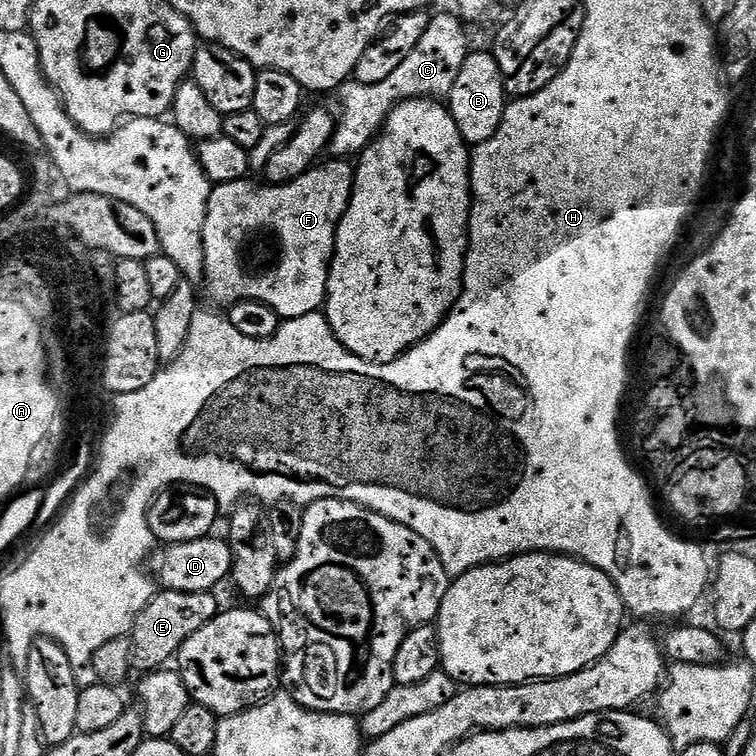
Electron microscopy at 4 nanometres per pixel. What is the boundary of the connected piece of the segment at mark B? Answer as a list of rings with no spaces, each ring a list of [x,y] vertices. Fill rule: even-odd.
[[[469,51],[466,62],[462,62],[462,71],[458,73],[458,78],[454,82],[454,90],[446,98],[446,103],[454,122],[458,122],[458,130],[462,138],[469,146],[494,138],[504,117],[506,93],[502,70],[491,51]]]

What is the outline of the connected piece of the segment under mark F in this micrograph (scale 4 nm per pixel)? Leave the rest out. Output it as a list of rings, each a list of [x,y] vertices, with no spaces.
[[[328,158],[323,162],[317,163],[306,174],[302,174],[289,184],[270,184],[267,182],[251,184],[251,179],[245,178],[235,180],[229,184],[215,185],[210,194],[208,213],[204,223],[204,280],[206,285],[208,284],[209,294],[218,303],[224,304],[223,306],[237,304],[239,300],[257,300],[266,306],[270,306],[284,320],[293,320],[311,312],[321,311],[325,307],[328,294],[328,269],[332,263],[332,254],[336,250],[336,231],[340,225],[340,220],[344,217],[344,212],[348,208],[348,199],[352,197],[353,179],[354,168],[347,159]]]

